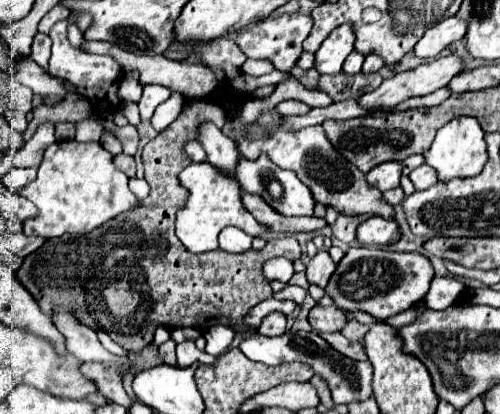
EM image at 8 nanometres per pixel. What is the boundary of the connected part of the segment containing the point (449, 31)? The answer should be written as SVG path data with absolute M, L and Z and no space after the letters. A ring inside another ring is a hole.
M451 16L451 18L445 18L441 22L437 22L435 26L431 26L423 38L417 42L413 54L419 56L419 58L435 58L439 56L439 52L443 48L447 48L449 44L461 40L467 32L467 22L457 18L457 16Z

